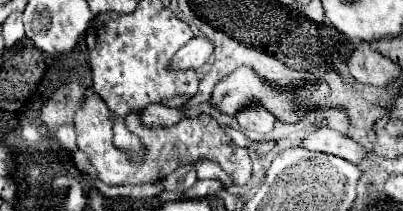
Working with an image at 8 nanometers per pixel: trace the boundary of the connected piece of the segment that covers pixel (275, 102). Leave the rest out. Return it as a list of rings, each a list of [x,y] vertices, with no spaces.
[[[244,65],[244,67],[238,67],[236,71],[232,71],[230,75],[226,75],[224,79],[218,81],[218,85],[212,91],[212,105],[216,109],[220,109],[222,113],[234,117],[244,107],[252,107],[254,103],[260,103],[278,121],[282,121],[282,123],[300,123],[304,117],[308,117],[312,113],[310,107],[324,105],[328,95],[330,95],[330,87],[328,87],[326,81],[314,81],[312,79],[312,81],[308,81],[308,87],[304,87],[304,91],[284,91],[282,87],[276,87],[270,81],[266,81],[264,77],[260,77],[252,67]]]

